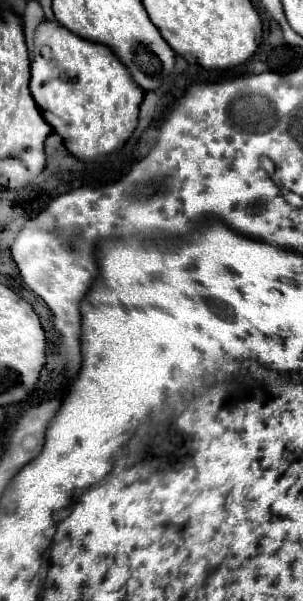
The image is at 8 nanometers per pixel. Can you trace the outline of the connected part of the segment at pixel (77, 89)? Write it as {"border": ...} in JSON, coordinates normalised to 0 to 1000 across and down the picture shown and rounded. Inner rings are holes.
{"border":[[[142,37],[116,53],[116,97],[102,106],[102,156],[135,183],[149,203],[175,213],[182,223],[208,230],[208,240],[228,256],[274,270],[320,270],[327,263],[366,260],[406,246],[452,213],[459,176],[479,163],[479,153],[446,143],[432,123],[406,106],[366,90],[340,73],[287,70],[241,53],[228,53],[195,37]]]}

